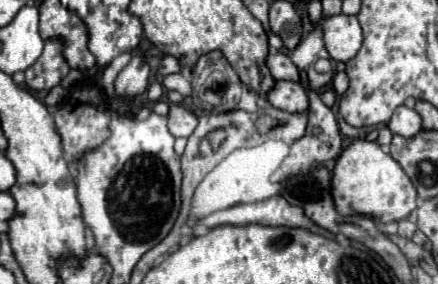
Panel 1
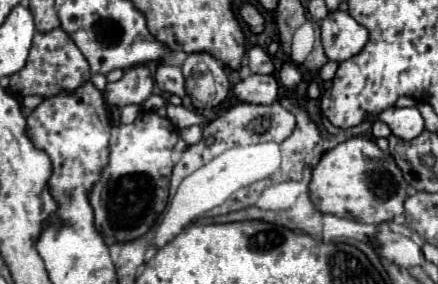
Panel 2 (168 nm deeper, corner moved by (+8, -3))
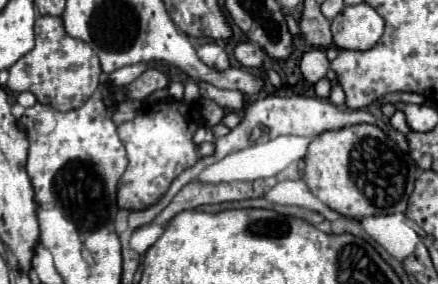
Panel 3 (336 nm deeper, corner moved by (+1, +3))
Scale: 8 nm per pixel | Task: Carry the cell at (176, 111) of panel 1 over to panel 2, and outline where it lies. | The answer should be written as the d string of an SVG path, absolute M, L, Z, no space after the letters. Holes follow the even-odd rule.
M190 126L190 128L180 130L180 138L182 138L188 146L200 142L200 140L202 140L202 126Z

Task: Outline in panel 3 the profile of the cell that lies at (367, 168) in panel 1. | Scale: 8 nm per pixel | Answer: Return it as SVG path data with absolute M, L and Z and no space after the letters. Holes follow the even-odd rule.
M357 124L335 132L319 134L303 158L303 180L309 190L347 218L365 218L375 214L395 214L407 210L419 168L379 126Z

